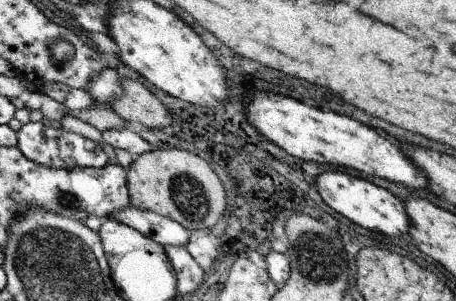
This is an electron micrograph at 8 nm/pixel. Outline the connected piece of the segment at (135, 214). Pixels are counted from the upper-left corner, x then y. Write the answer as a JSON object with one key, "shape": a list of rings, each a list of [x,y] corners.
{"shape":[[[131,205],[127,209],[111,213],[108,218],[115,219],[115,221],[135,229],[147,239],[152,239],[163,247],[179,246],[185,248],[187,239],[191,235],[191,232],[181,227],[177,221],[151,211],[134,208]]]}

